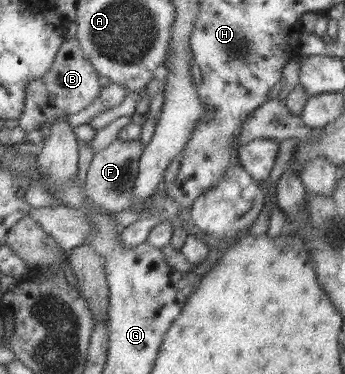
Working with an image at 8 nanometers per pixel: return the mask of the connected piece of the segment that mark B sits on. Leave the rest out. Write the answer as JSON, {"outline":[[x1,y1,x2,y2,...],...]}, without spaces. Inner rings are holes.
{"outline":[[72,37,60,45,50,70,44,76,26,85,23,108,17,117,17,126,23,132,30,132,39,130,42,125,51,123,61,115,72,115,84,109,98,96,100,88,97,74,90,63,84,59,75,37]]}

